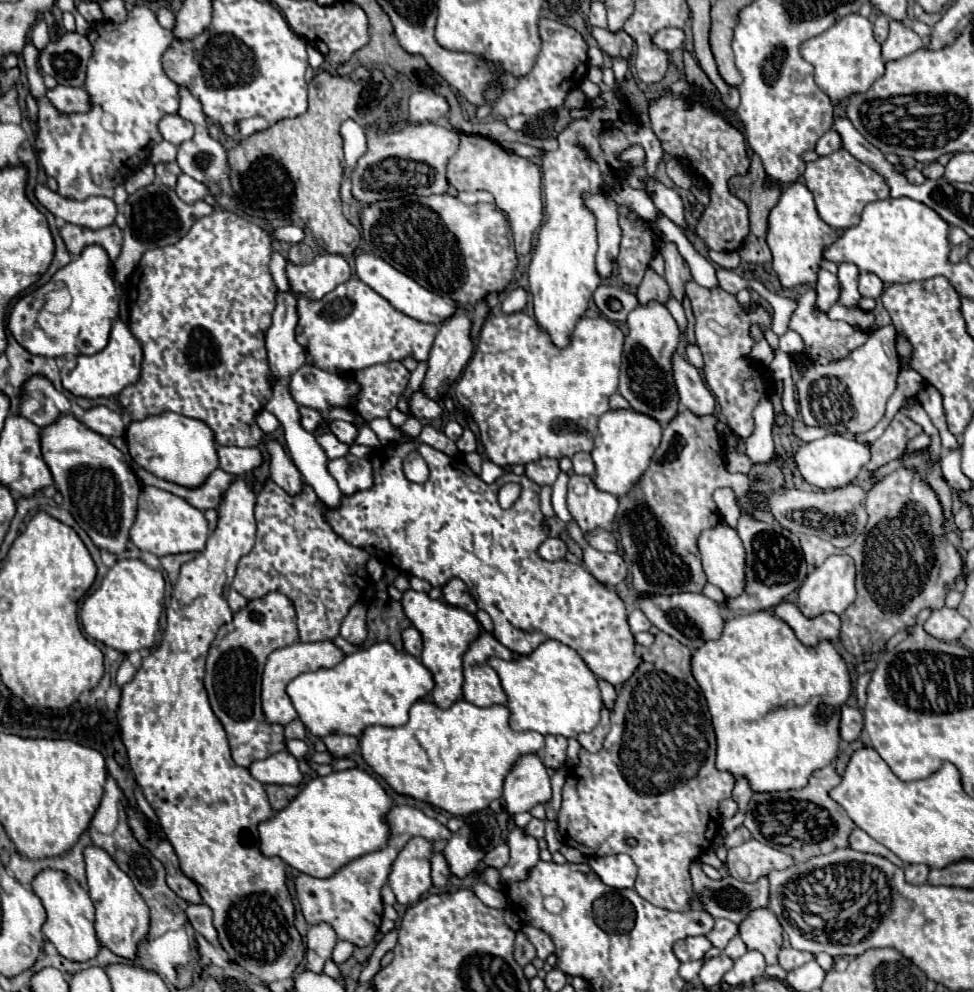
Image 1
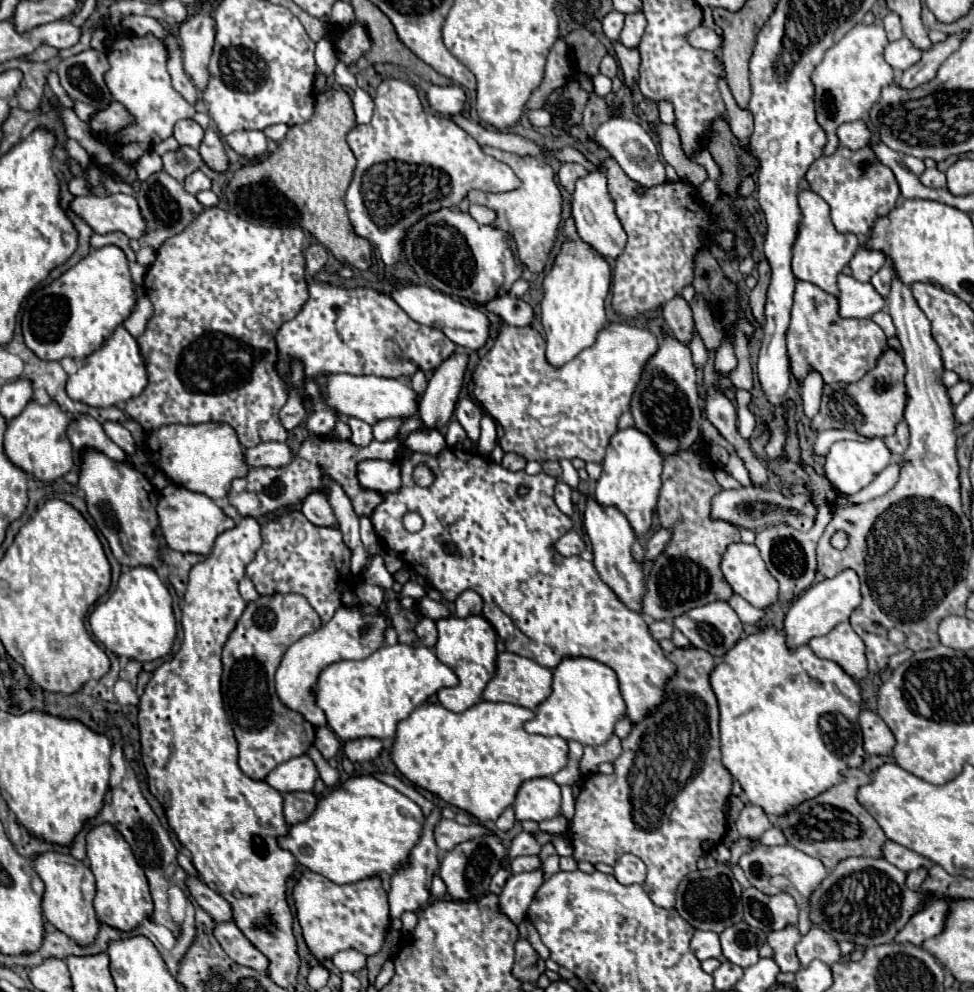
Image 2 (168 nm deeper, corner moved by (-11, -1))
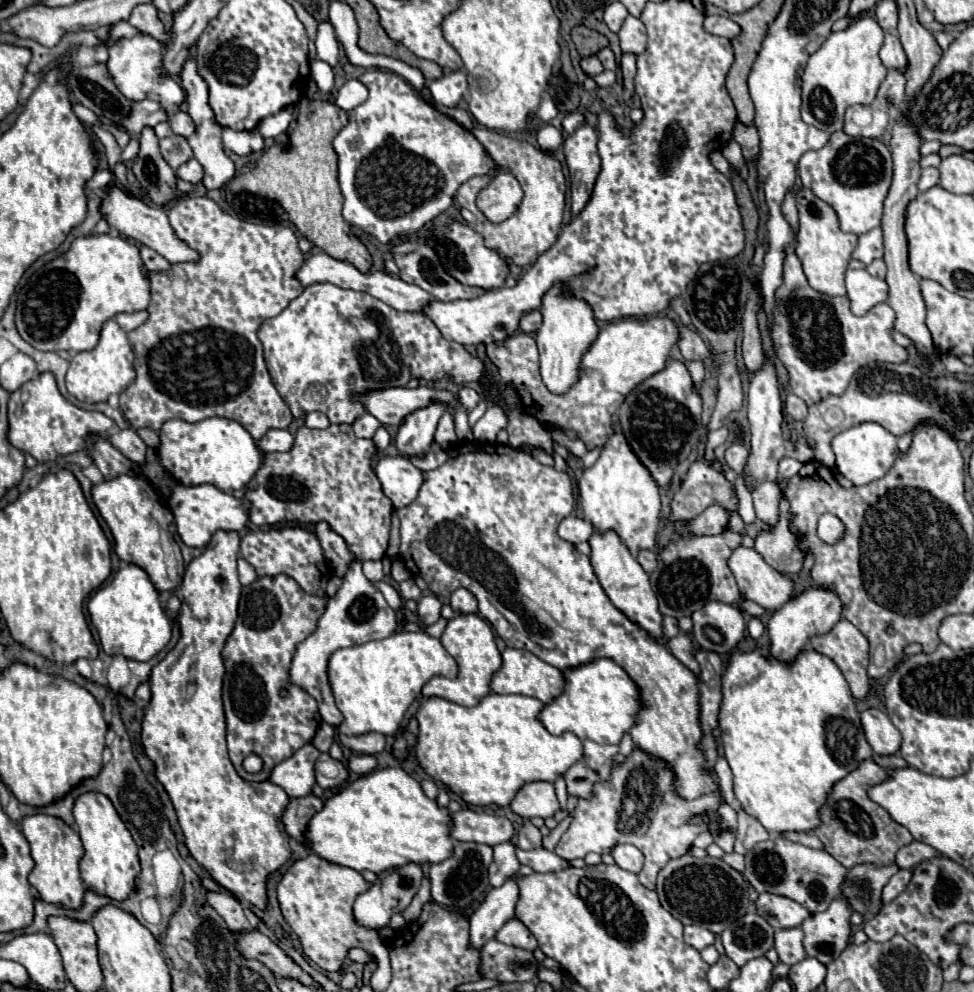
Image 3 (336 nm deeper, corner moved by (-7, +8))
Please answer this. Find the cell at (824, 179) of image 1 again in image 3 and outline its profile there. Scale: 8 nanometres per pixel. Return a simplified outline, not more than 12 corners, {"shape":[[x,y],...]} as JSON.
{"shape":[[840,130],[800,158],[844,232],[880,226],[892,154]]}

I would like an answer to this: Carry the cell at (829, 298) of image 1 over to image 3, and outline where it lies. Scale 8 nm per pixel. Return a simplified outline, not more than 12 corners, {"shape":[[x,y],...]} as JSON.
{"shape":[[848,270],[852,312],[864,316],[888,300],[888,284],[866,270]]}

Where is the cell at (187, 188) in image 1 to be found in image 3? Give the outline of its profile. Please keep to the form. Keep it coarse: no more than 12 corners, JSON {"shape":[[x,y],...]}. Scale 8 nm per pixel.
{"shape":[[196,158],[176,170],[176,176],[198,184],[204,170]]}

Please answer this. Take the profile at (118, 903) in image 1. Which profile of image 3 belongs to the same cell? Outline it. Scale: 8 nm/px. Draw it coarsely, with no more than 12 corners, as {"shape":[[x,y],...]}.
{"shape":[[100,792],[76,798],[82,880],[114,900],[140,874],[138,848]]}

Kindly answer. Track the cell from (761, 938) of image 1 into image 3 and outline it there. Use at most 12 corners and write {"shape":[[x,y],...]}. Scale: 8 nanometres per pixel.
{"shape":[[800,928],[776,932],[774,948],[788,966],[806,958]]}

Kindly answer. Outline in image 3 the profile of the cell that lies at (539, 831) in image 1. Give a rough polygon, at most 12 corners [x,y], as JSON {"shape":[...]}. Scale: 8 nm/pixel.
{"shape":[[510,842],[494,848],[488,868],[496,888],[520,868],[516,848]]}

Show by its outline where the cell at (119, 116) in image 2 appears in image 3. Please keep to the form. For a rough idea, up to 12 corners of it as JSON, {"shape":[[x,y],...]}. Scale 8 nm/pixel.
{"shape":[[154,100],[132,104],[122,122],[138,136],[144,126],[168,120],[168,114]]}

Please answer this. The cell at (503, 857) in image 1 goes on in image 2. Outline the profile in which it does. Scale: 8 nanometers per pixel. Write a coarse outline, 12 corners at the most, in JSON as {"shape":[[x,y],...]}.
{"shape":[[516,857],[510,861],[512,873],[540,867],[540,857]]}

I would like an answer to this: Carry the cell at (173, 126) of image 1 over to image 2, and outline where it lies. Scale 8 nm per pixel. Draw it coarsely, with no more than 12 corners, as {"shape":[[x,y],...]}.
{"shape":[[194,119],[174,125],[174,139],[180,145],[198,149],[204,131]]}

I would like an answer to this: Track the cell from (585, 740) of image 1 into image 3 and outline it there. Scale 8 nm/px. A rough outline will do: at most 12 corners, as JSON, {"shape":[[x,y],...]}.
{"shape":[[584,740],[584,756],[566,772],[574,798],[592,798],[610,780],[618,746]]}

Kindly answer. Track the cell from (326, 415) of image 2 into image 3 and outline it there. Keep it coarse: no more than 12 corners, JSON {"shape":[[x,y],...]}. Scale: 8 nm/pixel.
{"shape":[[322,412],[306,416],[308,428],[328,428],[330,420]]}

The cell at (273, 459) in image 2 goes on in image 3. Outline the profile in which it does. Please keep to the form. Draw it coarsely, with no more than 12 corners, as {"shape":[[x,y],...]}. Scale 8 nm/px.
{"shape":[[270,430],[260,442],[262,452],[288,452],[294,436]]}

